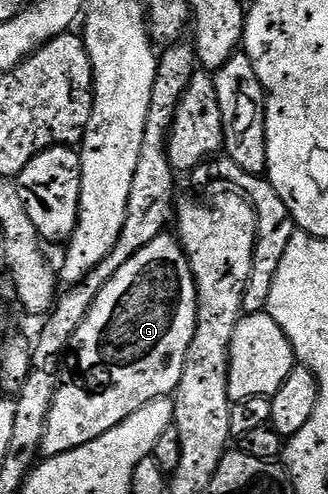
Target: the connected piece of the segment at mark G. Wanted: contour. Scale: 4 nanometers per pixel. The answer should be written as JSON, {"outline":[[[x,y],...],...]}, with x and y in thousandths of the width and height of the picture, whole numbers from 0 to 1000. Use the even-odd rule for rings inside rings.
{"outline":[[[524,472],[488,474],[448,502],[412,510],[351,559],[296,593],[265,648],[241,656],[241,672],[216,680],[216,696],[192,719],[186,775],[174,779],[168,810],[155,822],[125,917],[165,927],[192,915],[216,915],[351,866],[399,834],[424,834],[436,818],[460,818],[476,806],[518,804],[537,791],[558,761],[558,737],[570,704],[601,662],[601,569],[576,520],[549,488]]]}

